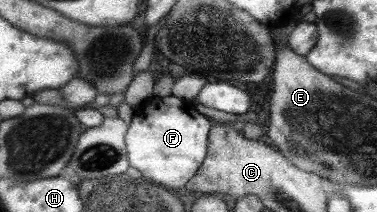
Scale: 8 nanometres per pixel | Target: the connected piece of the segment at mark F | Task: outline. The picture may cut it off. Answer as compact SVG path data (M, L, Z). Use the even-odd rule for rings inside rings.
M152 95L135 110L128 126L125 145L129 165L138 169L142 178L164 188L177 190L184 187L196 175L196 171L206 158L211 125L211 119L202 115L189 101L181 100L173 95L168 95L168 97Z

